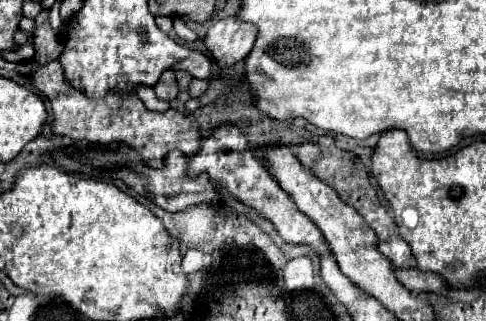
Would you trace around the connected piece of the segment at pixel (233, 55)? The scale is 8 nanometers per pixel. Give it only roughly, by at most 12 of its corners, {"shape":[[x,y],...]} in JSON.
{"shape":[[227,17],[203,43],[219,67],[247,57],[255,25]]}

